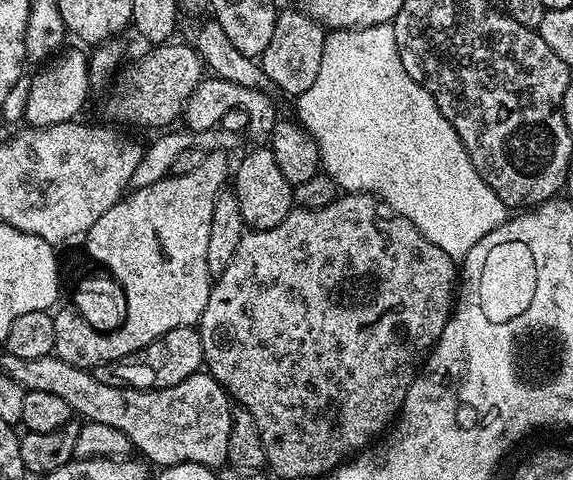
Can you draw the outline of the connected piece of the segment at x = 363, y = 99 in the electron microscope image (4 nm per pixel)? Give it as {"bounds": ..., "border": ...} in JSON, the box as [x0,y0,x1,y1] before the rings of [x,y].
{"bounds":[297,22,509,260],"border":[[[382,22],[360,30],[331,30],[325,37],[325,48],[321,52],[321,68],[317,71],[317,80],[313,80],[313,85],[304,94],[298,95],[297,102],[299,102],[297,121],[302,129],[315,138],[315,143],[319,145],[319,161],[322,169],[325,174],[327,170],[328,176],[340,186],[340,191],[373,194],[380,202],[388,202],[396,212],[408,218],[412,226],[423,233],[425,240],[437,244],[437,248],[441,248],[441,252],[445,252],[450,258],[462,260],[469,252],[469,248],[473,248],[473,244],[481,240],[481,236],[489,236],[493,228],[507,221],[509,207],[500,200],[497,192],[493,192],[493,188],[489,188],[489,184],[485,184],[485,180],[481,180],[477,168],[473,168],[469,160],[467,149],[461,144],[449,120],[445,120],[445,116],[437,108],[431,93],[423,87],[422,82],[413,80],[409,72],[405,72],[405,64],[401,64],[401,56],[397,52],[395,27],[392,23]]]}

